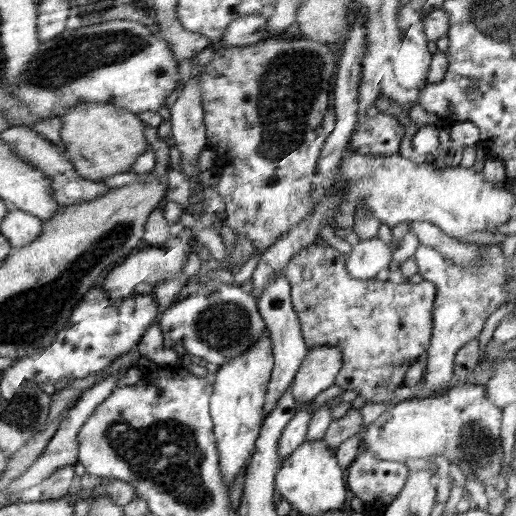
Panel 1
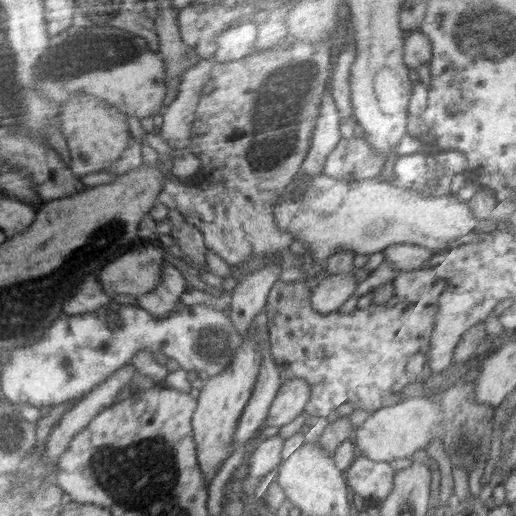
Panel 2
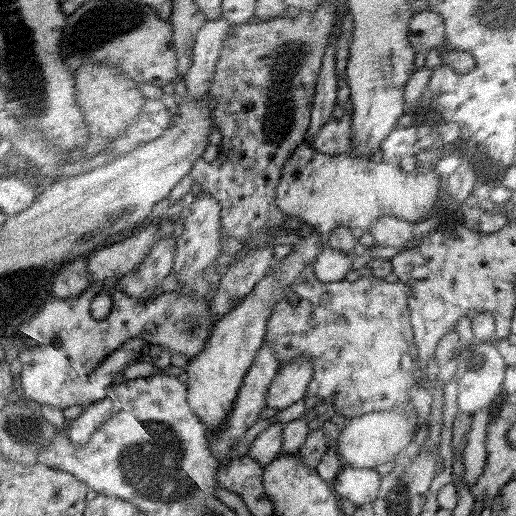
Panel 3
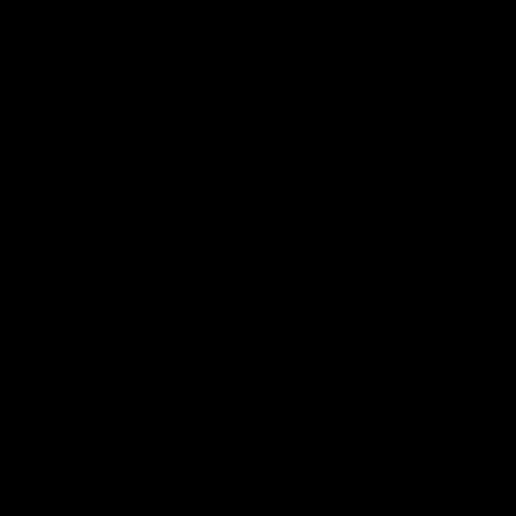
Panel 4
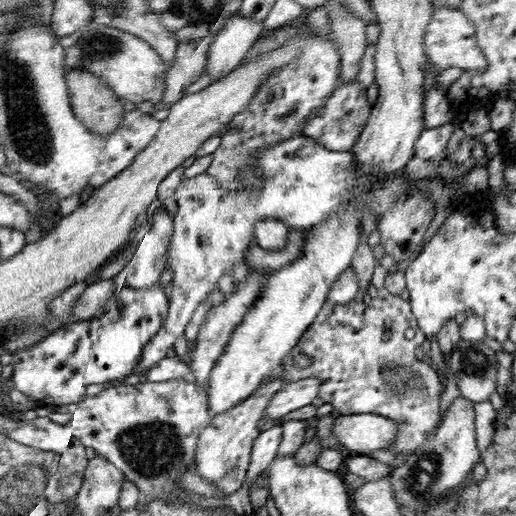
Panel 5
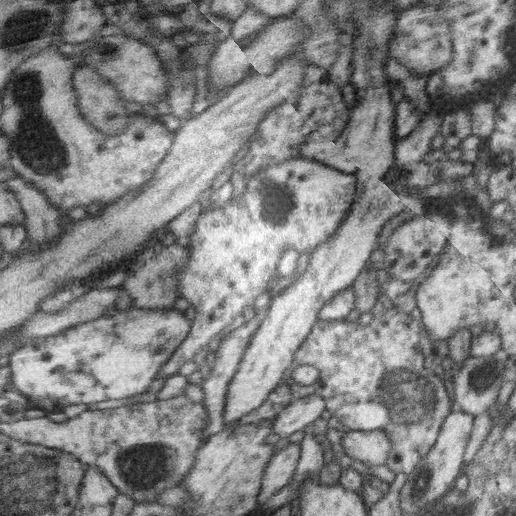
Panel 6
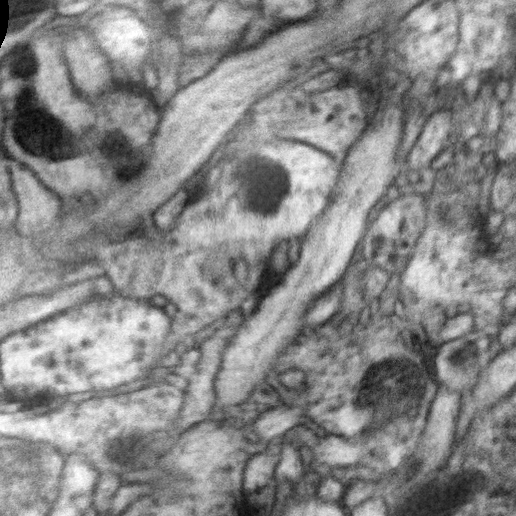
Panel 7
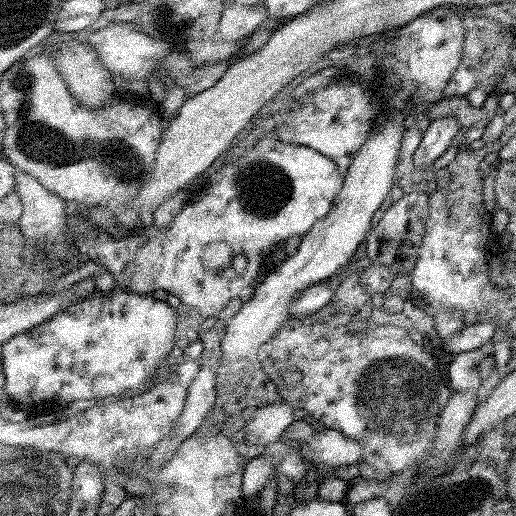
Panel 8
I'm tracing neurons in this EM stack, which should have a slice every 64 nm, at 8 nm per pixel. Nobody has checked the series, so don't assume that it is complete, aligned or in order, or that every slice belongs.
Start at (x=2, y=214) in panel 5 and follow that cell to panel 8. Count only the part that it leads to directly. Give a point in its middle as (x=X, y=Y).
(x=0, y=176)

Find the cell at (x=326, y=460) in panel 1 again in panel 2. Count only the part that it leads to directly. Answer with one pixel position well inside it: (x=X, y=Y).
(x=311, y=478)

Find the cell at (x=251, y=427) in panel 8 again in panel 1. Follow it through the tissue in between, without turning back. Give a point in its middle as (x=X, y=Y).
(x=321, y=368)

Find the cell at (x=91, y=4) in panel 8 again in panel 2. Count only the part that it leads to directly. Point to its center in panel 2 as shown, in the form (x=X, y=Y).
(x=59, y=6)

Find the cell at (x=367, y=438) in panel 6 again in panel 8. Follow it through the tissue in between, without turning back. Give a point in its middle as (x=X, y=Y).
(x=330, y=448)

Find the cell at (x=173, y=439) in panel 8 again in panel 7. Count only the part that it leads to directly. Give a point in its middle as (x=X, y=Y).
(x=201, y=396)

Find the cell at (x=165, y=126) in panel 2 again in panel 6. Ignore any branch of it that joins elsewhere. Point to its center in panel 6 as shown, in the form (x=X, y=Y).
(x=230, y=64)

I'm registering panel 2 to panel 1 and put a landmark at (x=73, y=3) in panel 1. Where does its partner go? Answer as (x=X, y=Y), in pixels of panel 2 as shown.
(x=76, y=1)

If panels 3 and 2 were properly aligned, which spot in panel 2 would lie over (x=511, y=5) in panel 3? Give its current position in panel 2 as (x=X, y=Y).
(x=501, y=27)

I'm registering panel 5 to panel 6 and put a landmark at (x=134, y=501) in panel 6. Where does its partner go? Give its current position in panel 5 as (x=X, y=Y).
(x=138, y=481)

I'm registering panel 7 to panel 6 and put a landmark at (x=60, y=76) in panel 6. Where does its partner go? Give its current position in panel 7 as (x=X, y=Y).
(x=54, y=49)

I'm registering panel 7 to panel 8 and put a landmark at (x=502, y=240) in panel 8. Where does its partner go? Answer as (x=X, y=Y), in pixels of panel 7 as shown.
(x=491, y=241)

